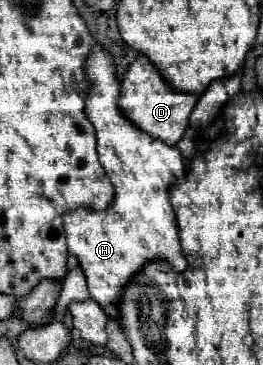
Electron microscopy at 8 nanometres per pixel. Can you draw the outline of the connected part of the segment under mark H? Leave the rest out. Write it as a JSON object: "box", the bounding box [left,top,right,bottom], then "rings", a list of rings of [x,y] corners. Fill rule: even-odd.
{"box":[63,44,187,318],"rings":[[[93,44],[91,54],[85,60],[85,74],[89,78],[89,92],[85,92],[85,114],[95,126],[99,162],[115,188],[115,196],[103,212],[87,206],[77,206],[65,212],[63,228],[69,254],[75,254],[81,264],[91,298],[97,300],[109,316],[117,318],[117,298],[121,296],[121,286],[125,286],[125,282],[139,272],[145,262],[161,256],[177,270],[187,264],[179,244],[175,212],[167,198],[169,184],[185,174],[185,164],[175,146],[149,136],[125,118],[117,106],[121,82],[117,78],[115,58],[103,44]]]}

